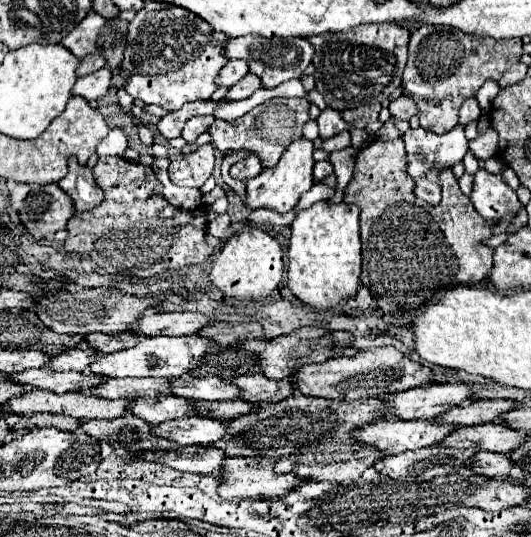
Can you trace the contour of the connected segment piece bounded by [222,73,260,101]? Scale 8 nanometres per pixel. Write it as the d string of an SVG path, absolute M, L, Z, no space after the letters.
M248 73L246 77L242 77L236 85L232 85L232 87L228 89L228 93L224 95L222 101L240 101L240 99L246 99L246 97L250 97L258 87L260 87L258 77L254 77L252 73Z

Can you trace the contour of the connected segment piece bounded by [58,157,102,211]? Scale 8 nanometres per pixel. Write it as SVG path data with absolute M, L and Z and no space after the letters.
M70 157L68 173L58 185L74 201L76 211L86 211L102 203L102 191L98 189L98 185L94 185L92 169L80 165L76 157Z

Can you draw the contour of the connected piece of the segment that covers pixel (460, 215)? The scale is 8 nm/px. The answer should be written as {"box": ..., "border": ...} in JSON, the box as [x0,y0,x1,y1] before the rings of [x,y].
{"box":[344,141,494,313],"border":[[[372,141],[362,151],[358,151],[354,175],[344,189],[344,203],[360,207],[360,239],[362,239],[362,275],[360,281],[370,289],[372,297],[378,301],[384,313],[406,313],[422,307],[428,301],[428,293],[442,287],[474,285],[480,283],[492,269],[494,251],[482,245],[482,239],[490,237],[492,225],[486,225],[472,207],[470,197],[462,195],[452,169],[442,173],[442,203],[438,207],[420,201],[412,193],[414,181],[406,173],[406,153],[404,141]]]}

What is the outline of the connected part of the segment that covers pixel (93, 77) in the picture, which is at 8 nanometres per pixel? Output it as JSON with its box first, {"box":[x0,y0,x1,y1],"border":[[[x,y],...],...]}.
{"box":[72,69,112,101],"border":[[[98,69],[86,77],[80,77],[72,89],[72,95],[80,95],[86,101],[96,101],[100,97],[104,97],[110,89],[110,79],[112,73],[106,69]]]}

